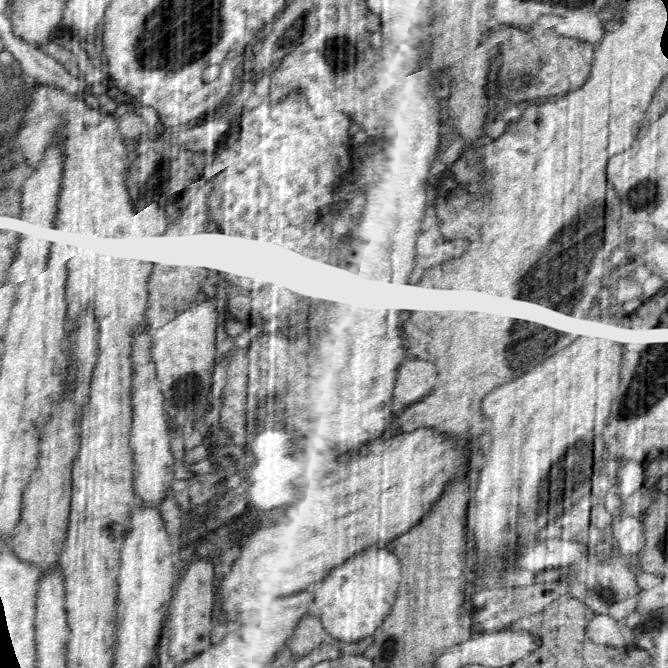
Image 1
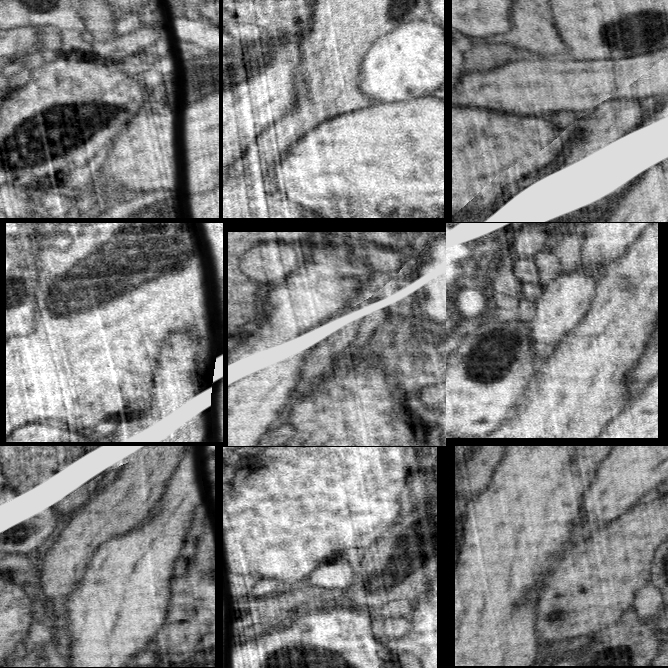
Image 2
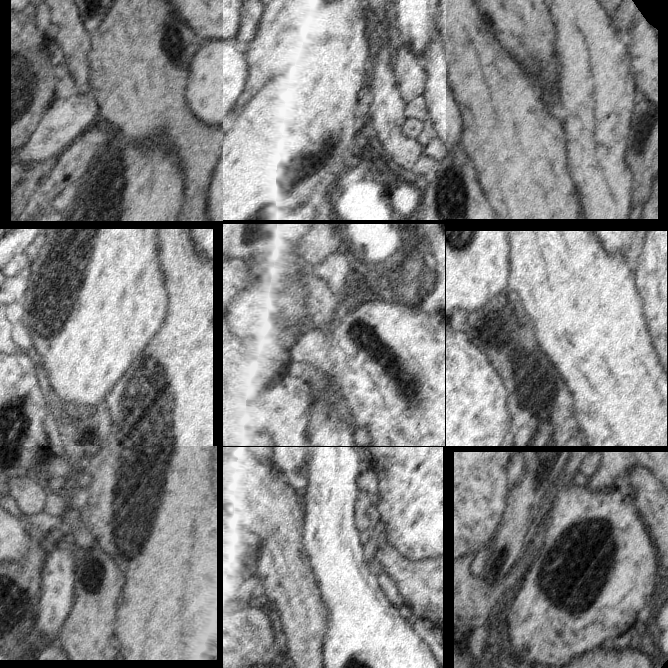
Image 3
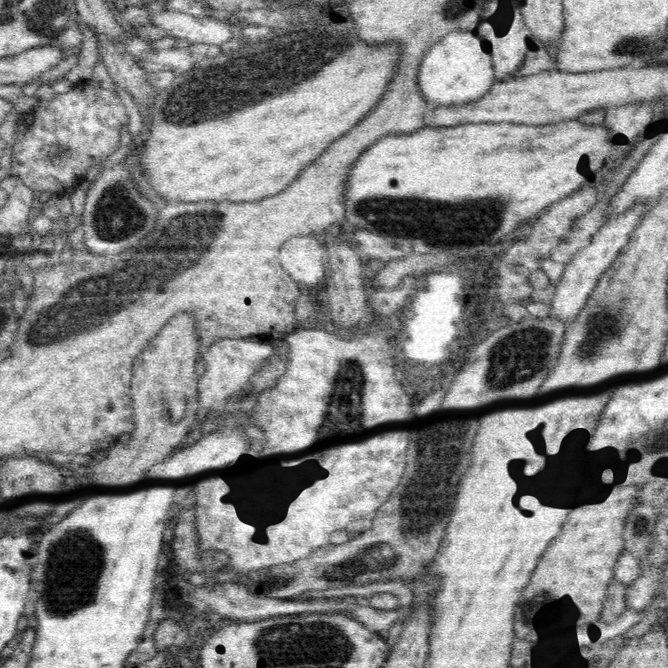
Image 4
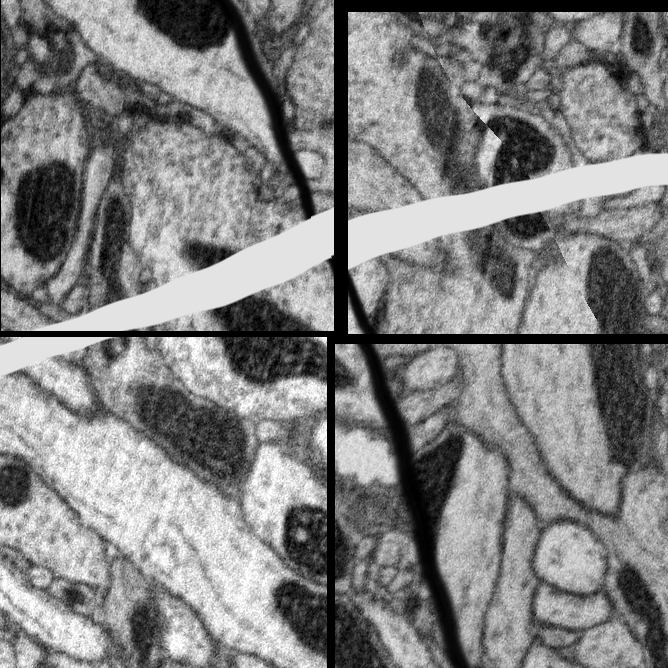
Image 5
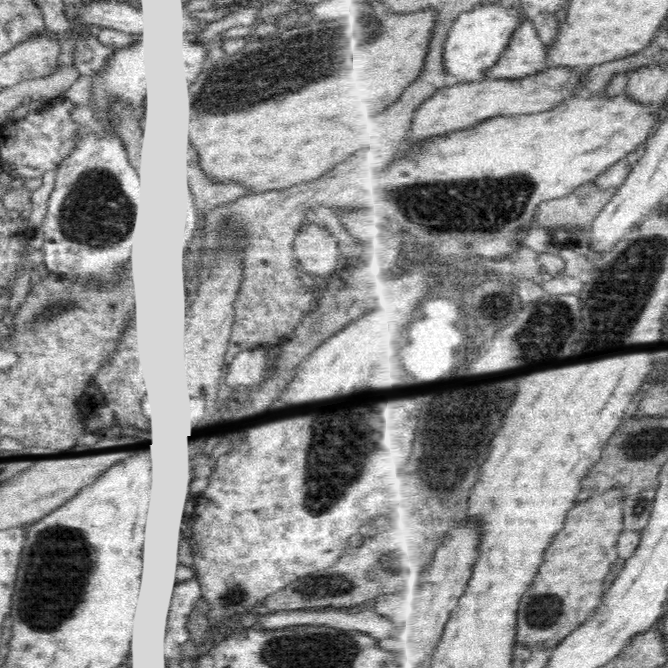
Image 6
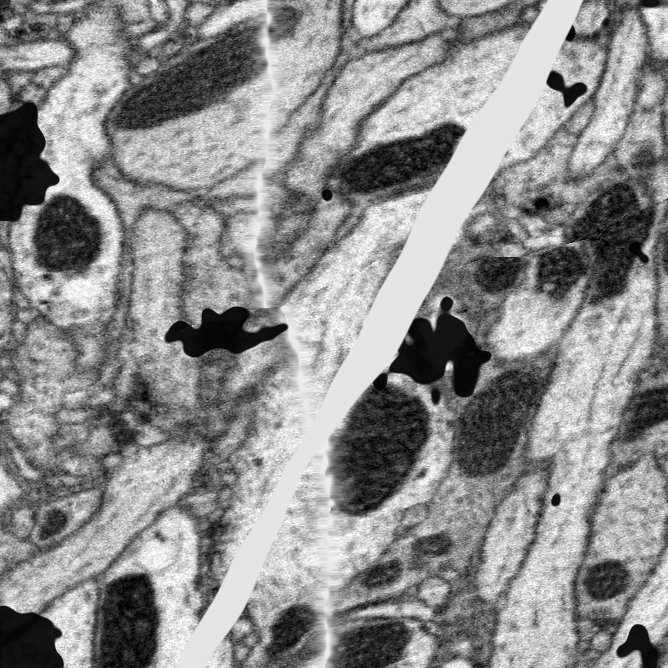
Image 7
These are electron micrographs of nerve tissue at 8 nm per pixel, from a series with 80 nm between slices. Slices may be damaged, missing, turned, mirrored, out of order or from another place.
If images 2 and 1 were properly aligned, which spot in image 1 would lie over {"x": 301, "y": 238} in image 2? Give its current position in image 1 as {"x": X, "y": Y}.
{"x": 399, "y": 418}

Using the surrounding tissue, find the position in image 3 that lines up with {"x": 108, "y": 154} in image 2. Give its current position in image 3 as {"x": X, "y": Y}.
{"x": 58, "y": 411}

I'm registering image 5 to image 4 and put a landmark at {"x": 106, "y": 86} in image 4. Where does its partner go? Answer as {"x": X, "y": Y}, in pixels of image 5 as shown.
{"x": 643, "y": 195}

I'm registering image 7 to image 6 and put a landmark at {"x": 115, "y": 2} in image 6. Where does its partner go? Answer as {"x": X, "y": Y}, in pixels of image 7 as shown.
{"x": 54, "y": 41}

